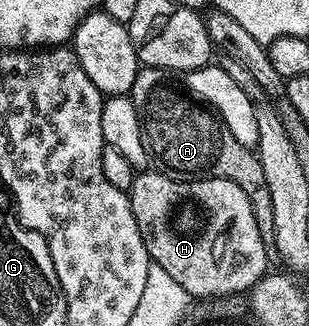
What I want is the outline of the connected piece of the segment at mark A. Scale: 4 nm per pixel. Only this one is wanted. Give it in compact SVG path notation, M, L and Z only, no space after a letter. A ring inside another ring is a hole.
M155 68L141 69L136 82L131 88L130 97L136 103L140 135L144 138L144 146L148 149L150 162L159 173L180 178L184 182L197 182L203 178L221 178L230 180L246 192L250 204L254 208L254 216L258 220L258 232L262 232L262 244L274 247L272 225L274 224L274 208L270 205L270 188L266 188L266 175L262 173L259 157L249 147L238 144L224 123L207 105L201 104L191 93L183 89L175 90L170 83L164 82L165 75Z

